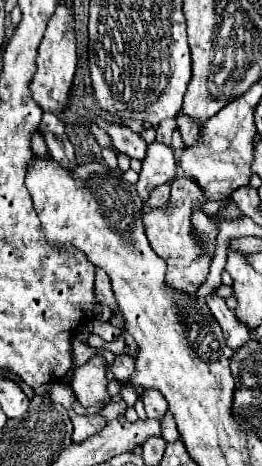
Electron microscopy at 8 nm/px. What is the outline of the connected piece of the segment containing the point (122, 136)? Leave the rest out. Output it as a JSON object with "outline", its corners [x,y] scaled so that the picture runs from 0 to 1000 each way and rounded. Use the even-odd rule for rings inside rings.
{"outline":[[[374,255],[366,268],[420,290],[435,315],[443,315],[458,328],[473,328],[473,333],[489,333],[489,337],[504,337],[504,341],[519,341],[519,337],[557,337],[565,307],[557,307],[534,290],[504,285],[489,273],[443,268],[443,264],[405,264],[405,260],[389,260],[389,255]]]}

